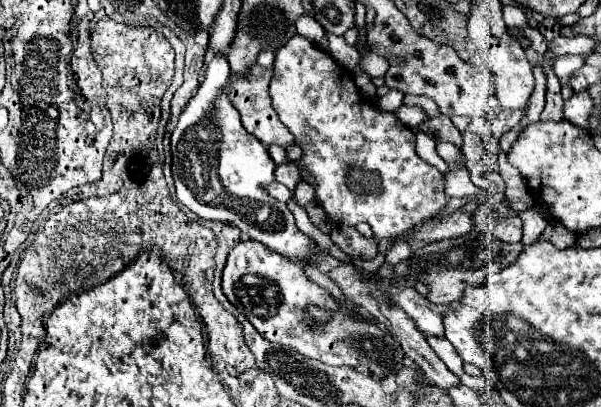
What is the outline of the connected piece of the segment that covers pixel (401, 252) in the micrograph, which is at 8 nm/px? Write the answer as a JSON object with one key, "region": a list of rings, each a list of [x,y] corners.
{"region":[[[395,239],[391,241],[391,248],[387,250],[385,261],[394,266],[399,261],[406,260],[411,255],[409,244],[402,239]]]}

